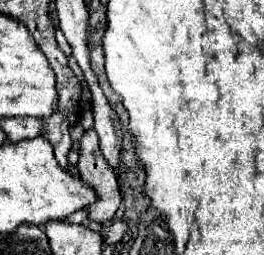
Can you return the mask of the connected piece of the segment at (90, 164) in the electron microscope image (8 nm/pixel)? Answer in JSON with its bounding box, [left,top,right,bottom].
[79,130,121,226]

